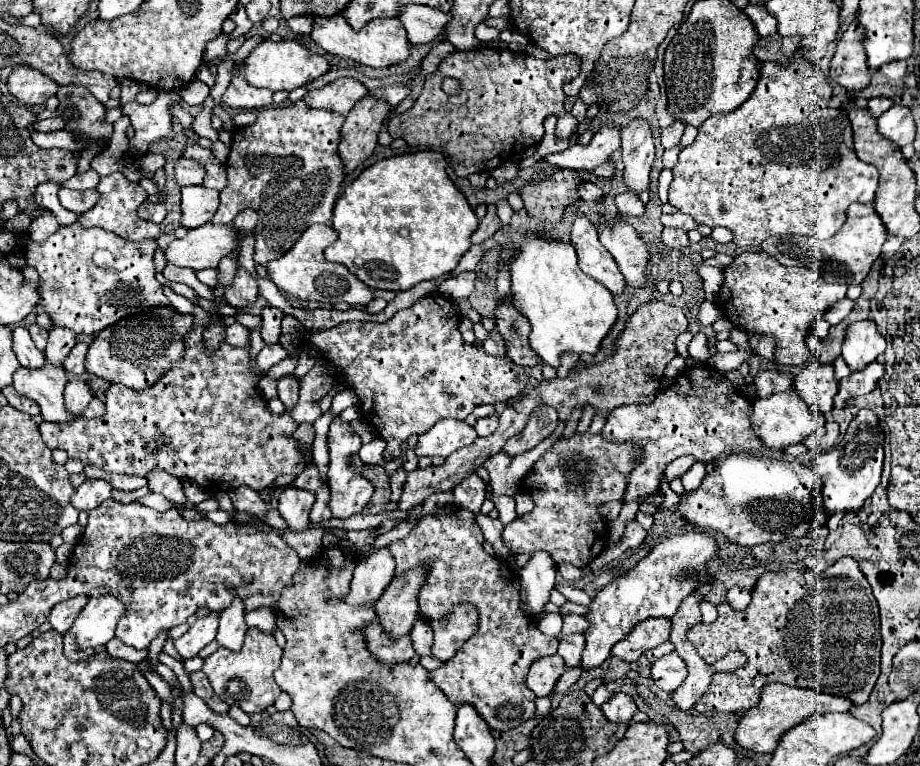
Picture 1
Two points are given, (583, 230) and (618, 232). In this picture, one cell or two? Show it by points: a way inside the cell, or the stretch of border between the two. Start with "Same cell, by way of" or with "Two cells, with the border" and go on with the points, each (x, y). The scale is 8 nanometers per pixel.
Two cells, with the border (597, 227), (600, 242), (613, 256), (626, 285)

